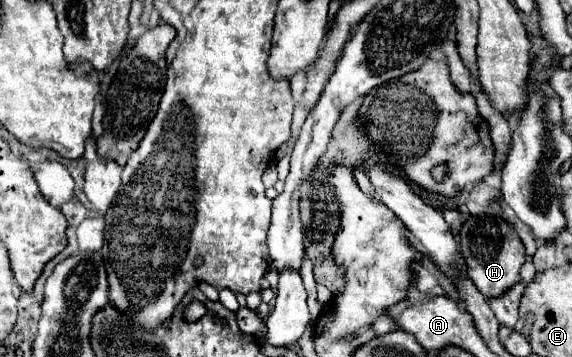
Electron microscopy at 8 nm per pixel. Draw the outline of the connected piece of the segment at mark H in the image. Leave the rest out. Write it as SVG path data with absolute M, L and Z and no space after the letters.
M497 214L471 216L459 232L461 254L467 264L467 274L477 286L477 290L485 296L485 300L497 298L505 294L513 284L521 282L519 268L525 262L525 246L519 240L517 232Z

